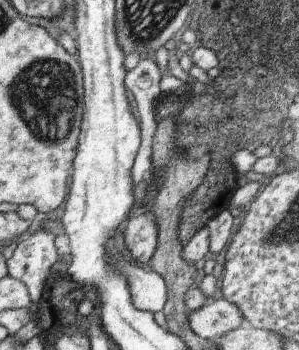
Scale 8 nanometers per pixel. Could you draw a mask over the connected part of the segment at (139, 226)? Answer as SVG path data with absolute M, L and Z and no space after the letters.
M150 213L132 216L124 231L124 243L132 259L145 266L156 251L159 236L155 220L151 219Z

